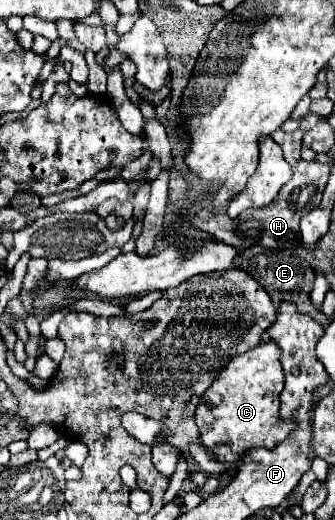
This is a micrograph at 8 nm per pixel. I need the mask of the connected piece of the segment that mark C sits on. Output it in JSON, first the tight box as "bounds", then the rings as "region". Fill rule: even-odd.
{"bounds":[195,342,295,470],"region":[[[261,342],[253,350],[233,356],[197,404],[195,422],[201,432],[201,444],[209,448],[215,460],[227,470],[231,470],[249,448],[275,448],[275,444],[295,428],[293,420],[279,418],[279,394],[283,390],[280,356],[281,349],[275,342]]]}

